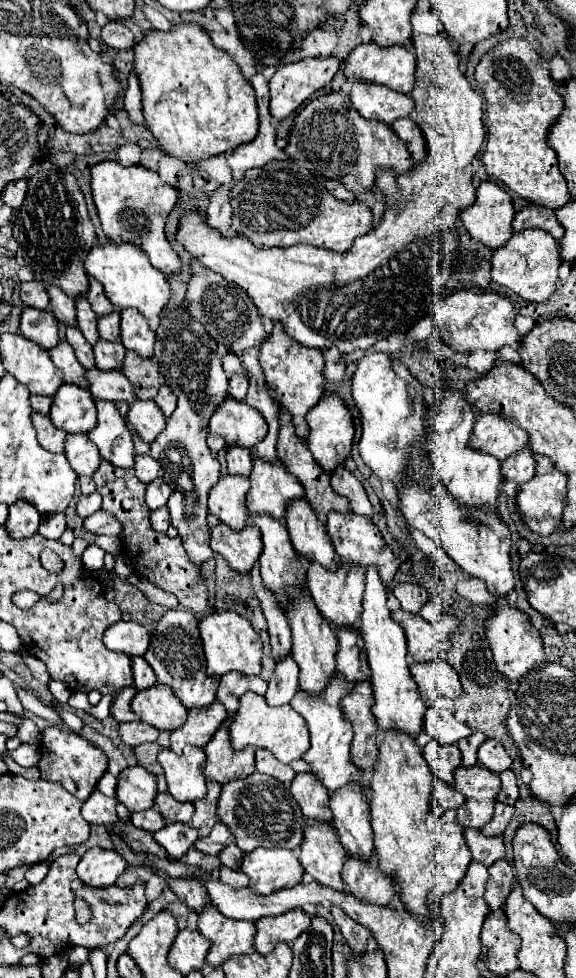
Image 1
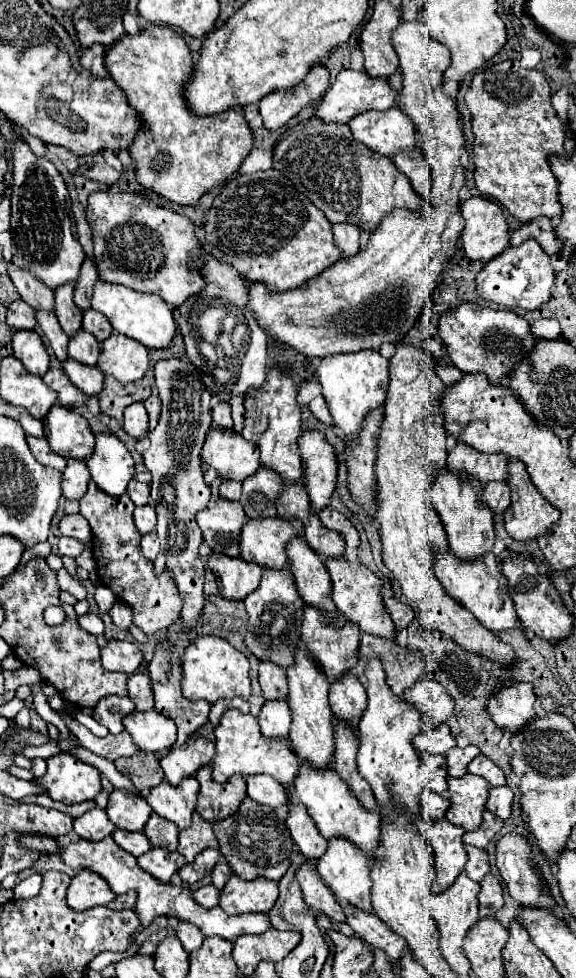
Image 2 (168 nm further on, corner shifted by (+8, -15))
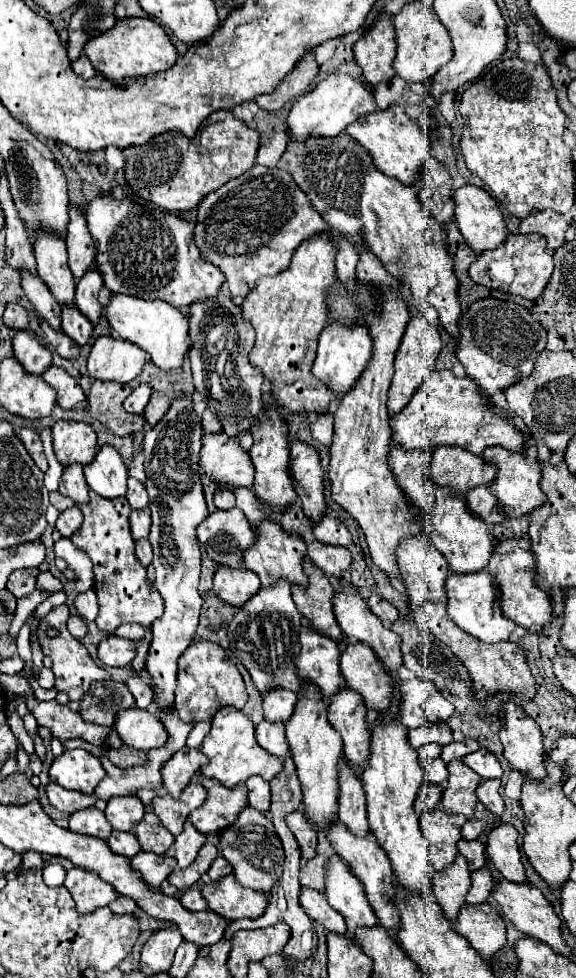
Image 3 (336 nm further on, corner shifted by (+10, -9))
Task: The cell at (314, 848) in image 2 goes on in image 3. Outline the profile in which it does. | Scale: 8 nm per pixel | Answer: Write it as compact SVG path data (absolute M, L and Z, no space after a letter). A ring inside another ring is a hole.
M293 811L287 817L287 825L291 829L291 833L295 835L299 849L301 849L301 857L303 859L313 859L317 855L317 831L313 829L313 825L299 813Z

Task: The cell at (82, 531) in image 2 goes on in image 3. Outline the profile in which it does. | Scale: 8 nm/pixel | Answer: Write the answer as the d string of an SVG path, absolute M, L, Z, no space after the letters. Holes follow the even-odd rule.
M77 507L65 509L59 513L59 519L55 523L55 529L63 535L63 537L71 537L73 533L77 533L77 529L81 527L81 511Z

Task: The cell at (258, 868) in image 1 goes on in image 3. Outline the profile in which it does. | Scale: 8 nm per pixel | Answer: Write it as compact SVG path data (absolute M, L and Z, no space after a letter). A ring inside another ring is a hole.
M227 875L219 881L209 881L203 885L201 891L209 903L207 909L219 913L229 921L243 917L255 919L269 905L267 893L241 887L233 875Z

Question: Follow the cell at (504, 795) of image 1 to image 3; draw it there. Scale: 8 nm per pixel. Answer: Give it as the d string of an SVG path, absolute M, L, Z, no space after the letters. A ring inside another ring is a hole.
M487 779L481 781L481 785L477 787L479 801L495 815L501 815L505 811L505 801L499 795L499 787L501 787L501 779Z

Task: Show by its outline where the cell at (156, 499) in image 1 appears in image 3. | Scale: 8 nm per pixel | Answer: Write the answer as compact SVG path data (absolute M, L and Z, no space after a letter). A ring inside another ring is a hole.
M141 509L141 511L131 511L131 517L129 517L129 523L131 523L131 535L133 539L143 539L149 535L149 529L151 529L151 517L149 517L149 509Z

